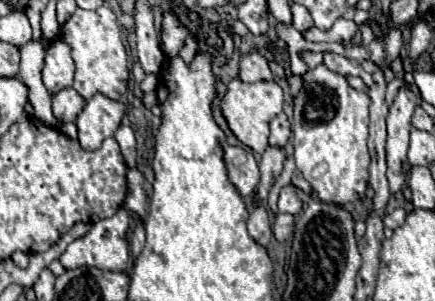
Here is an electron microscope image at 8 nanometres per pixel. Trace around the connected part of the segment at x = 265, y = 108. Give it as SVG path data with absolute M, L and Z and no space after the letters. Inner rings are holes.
M234 78L228 84L228 92L222 98L222 114L228 120L230 130L238 136L238 140L246 146L250 146L254 152L264 152L268 146L268 136L270 136L270 118L274 118L276 114L282 112L282 104L284 104L284 92L276 82L254 82L254 84L246 84L238 78Z

